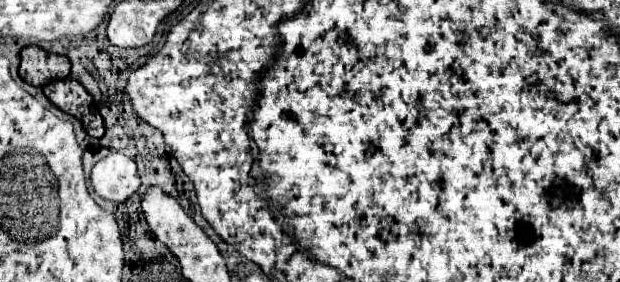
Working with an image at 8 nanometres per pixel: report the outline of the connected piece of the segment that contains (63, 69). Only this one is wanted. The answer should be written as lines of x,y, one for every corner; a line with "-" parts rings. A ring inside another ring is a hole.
26,46
20,52
20,76
24,82
44,86
52,80
62,80
70,74
70,60
60,54
46,52
38,46

